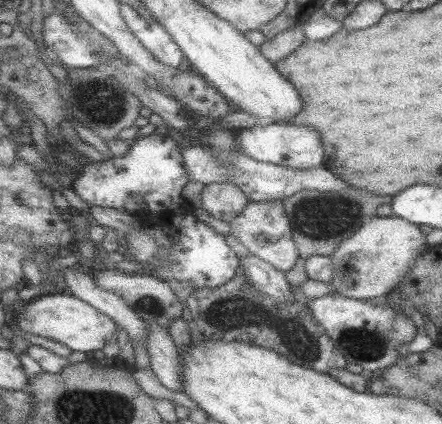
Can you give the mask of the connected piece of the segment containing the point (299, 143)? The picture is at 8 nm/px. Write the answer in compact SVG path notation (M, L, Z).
M258 122L251 128L241 128L239 135L243 153L257 161L273 163L293 169L313 169L323 165L325 149L321 141L321 133L309 127L299 127L291 123Z

